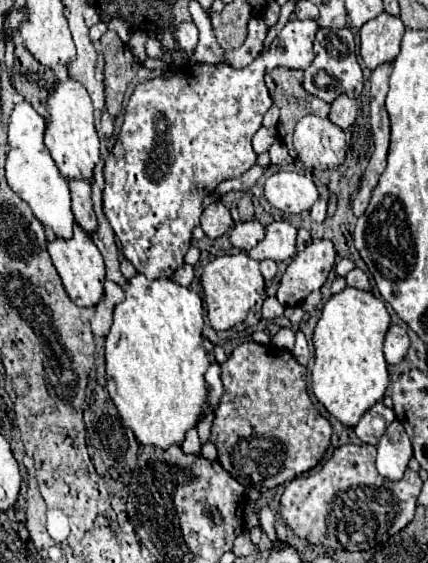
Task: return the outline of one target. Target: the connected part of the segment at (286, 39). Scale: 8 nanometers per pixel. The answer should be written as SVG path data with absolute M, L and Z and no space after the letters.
M294 19L284 25L268 51L260 53L242 69L234 69L228 63L184 65L170 79L156 77L136 87L124 113L120 137L106 159L104 213L122 243L126 259L136 267L138 273L146 275L148 279L170 277L184 263L192 229L200 223L204 209L202 199L212 195L222 181L240 177L256 163L250 141L252 135L262 127L262 117L272 105L268 91L264 91L264 71L274 67L308 69L314 59L312 43L316 29L318 23L312 19Z

